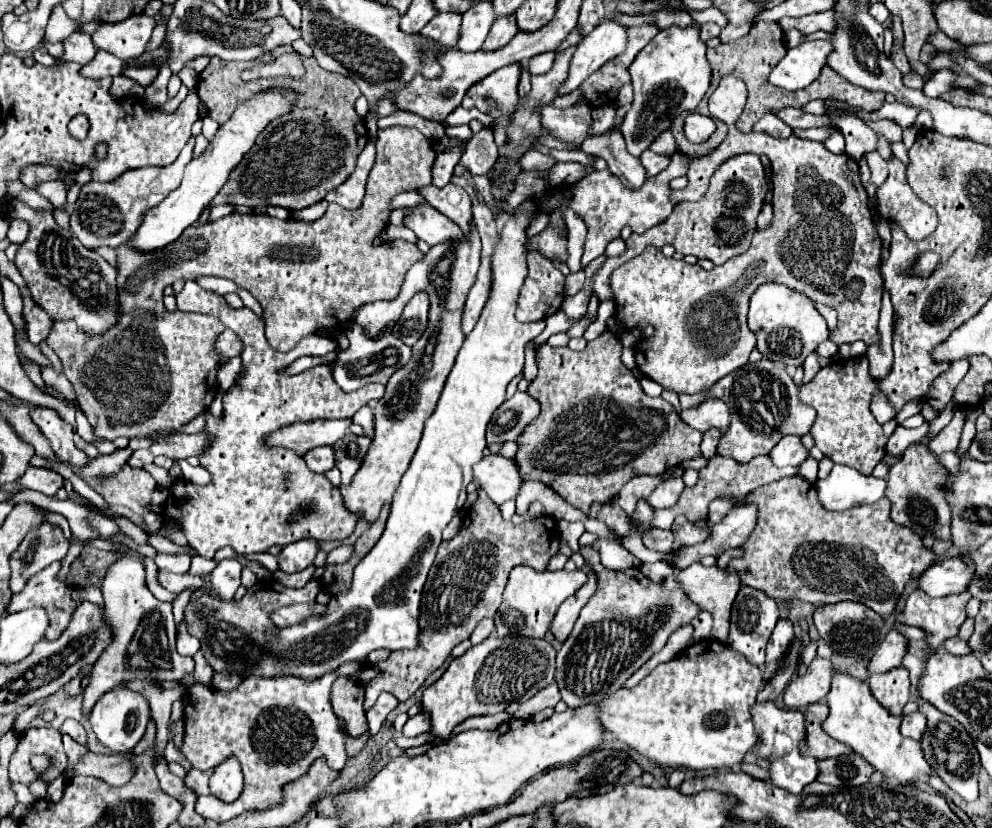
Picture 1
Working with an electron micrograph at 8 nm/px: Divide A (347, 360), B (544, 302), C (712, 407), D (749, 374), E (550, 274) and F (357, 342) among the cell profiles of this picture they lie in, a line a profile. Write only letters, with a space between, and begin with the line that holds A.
A F
B E
C
D

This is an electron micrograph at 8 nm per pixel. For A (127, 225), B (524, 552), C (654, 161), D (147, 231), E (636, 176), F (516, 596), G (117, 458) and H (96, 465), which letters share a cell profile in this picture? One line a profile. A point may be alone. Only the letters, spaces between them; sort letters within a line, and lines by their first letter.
A
B
C
D
E
F
G H

